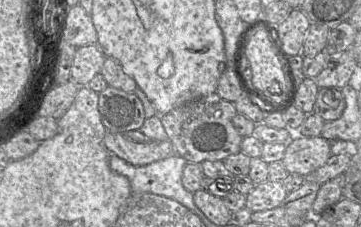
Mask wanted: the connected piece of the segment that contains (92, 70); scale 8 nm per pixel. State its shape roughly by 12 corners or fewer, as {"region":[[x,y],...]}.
{"region":[[97,44],[78,47],[71,79],[86,86],[101,72],[105,54]]}

